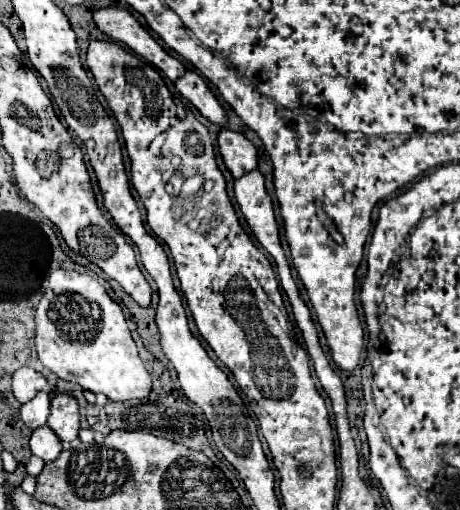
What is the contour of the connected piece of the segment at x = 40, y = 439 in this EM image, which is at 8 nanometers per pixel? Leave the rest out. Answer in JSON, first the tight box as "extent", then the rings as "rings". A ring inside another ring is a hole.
{"extent":[29,426,63,462],"rings":[[[41,426],[41,428],[33,430],[33,436],[31,436],[29,444],[31,444],[31,452],[35,456],[43,458],[45,462],[55,460],[63,450],[61,440],[57,438],[57,434],[49,426]]]}

